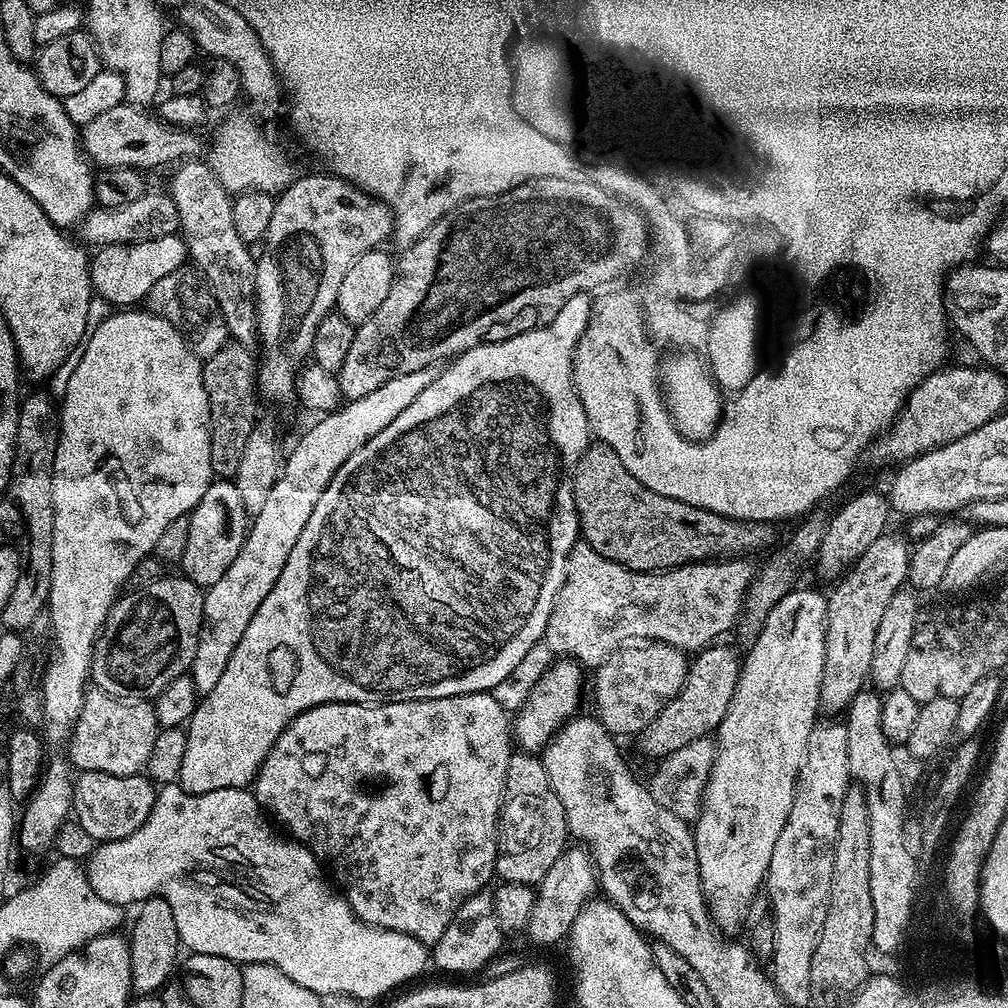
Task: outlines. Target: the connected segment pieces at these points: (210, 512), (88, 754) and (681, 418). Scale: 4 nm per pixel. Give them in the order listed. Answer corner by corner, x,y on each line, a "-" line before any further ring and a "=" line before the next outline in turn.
228,478
213,479
206,494
202,494
202,502
198,502
198,506
188,516
188,525
190,538
186,538
182,572
201,590
206,590
214,582
218,582
218,578
226,574
230,562
238,558
238,550
242,550
244,535
250,527
250,517
246,506
242,506
242,498
235,482
=
88,690
84,693
82,710
72,726
72,735
66,741
66,747
68,747
66,756
71,767
80,772
134,776
147,769
150,750
154,750
154,738
157,731
156,709
149,701
119,700
117,696
111,696
99,690
=
692,352
669,355
660,370
660,382
664,394
664,404
676,424
676,428
687,440
707,440
720,425
722,399
720,388
712,377
712,372

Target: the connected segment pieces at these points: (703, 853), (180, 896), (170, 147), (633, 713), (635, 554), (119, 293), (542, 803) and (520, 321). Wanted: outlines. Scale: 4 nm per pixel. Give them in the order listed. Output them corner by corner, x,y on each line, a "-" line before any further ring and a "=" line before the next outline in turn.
793,590
774,606
774,610
768,612
766,622
758,634
758,638
747,649
740,666
740,677
738,686
734,690
734,698
730,702
730,710
726,710
726,718
717,726
714,733
716,741
716,757
714,766
710,766
708,781
704,787
704,802
700,806
700,814
694,821
694,831
692,841
696,847
696,861
700,871
700,888
704,891
704,899
708,905
708,915
712,918
712,923
719,931
725,934
732,934
735,928
740,928
744,920
749,919
748,911
751,903
754,902
756,892
765,883
765,876
770,866
771,854
774,851
774,844
786,825
787,815
790,814
792,799
795,794
795,784
798,778
799,768
803,764
804,751
807,748
807,739
810,738
811,730
818,723
816,712
821,711
820,687
822,686
822,666
824,665
824,628
828,625
828,602
825,593
820,592
799,592
=
179,783
165,784
157,791
154,810
150,810
150,818
121,840
105,840
97,843
95,852
86,861
86,871
90,886
94,886
94,894
98,898
106,898
106,902
121,906
139,905
151,896
163,896
166,902
174,910
174,922
178,922
178,934
183,947
189,953
201,952
202,954
214,954
218,958
235,960
237,964
273,964
286,978
294,978
298,986
306,986
306,990
314,990
322,998
351,998
357,1002
363,1000
376,1000
395,988
411,982
415,976
423,974
430,968
429,945
416,940
406,933
395,932
392,929
378,928
367,924
365,920
356,916
347,900
335,887
328,888
329,877
324,877
321,861
317,860
314,853
304,844
301,844
287,835
272,832
268,824
264,824
265,813
257,802
255,795
248,788
223,788
222,790
210,790
201,796
193,796
191,792
185,792
=
123,103
106,110
94,122
86,122
80,129
80,147
85,156
97,169
126,166
149,170
159,164
172,164
187,161
205,151
205,141
200,141
199,131
175,128
172,124
152,116
147,107
=
657,640
632,642
616,652
595,669
595,715
613,737
635,737
654,719
669,700
682,690
688,677
689,657
680,649
=
599,442
589,443
587,450
582,454
582,458
576,467
576,472
572,475
572,489
574,490
576,515
580,517
580,536
583,543
590,545
594,550
598,550
598,554
602,554
602,558
610,558
610,562
618,562
635,572
664,572
667,568
677,568
683,564
694,564
697,560
724,557
740,558
745,554
752,554
748,552
760,552
763,548
770,547
776,540
775,527
772,524
759,524
749,520
728,520
725,516
695,508
686,502
678,502
674,498
666,498
666,494
654,494
654,490
642,486
642,482
638,482
638,478
634,478
634,474
630,474
630,470
626,470
626,466
622,466
622,458
618,458
618,454
614,454
614,450
610,450
610,446
=
177,234
174,236
163,236
162,238
154,238
146,242
138,242
137,244
115,244
114,246
106,246
99,249
91,257
90,271
92,274
92,290
97,297
100,296
108,304
116,304
112,306
136,306
136,304
147,297
150,286
154,286
154,282
159,282
161,278
166,278
166,274
174,274
174,270
185,267
188,260
188,247
184,245
183,236
=
523,750
513,751
506,770
503,803
499,812
499,848
495,875
509,884
539,886
546,870
554,866
558,854
569,843
568,823
550,786
550,778
539,755
=
538,178
528,180
525,184
519,184
500,196
483,196
477,200
462,202
457,208
450,210
442,218
438,218
438,222
434,222
434,226
430,226
430,230
426,230
426,234
422,234
420,240
415,240
413,244
403,249
404,257
395,265
396,277
392,280
390,294
386,294
382,306
378,306
378,310
374,310
370,318
366,318
359,324
354,334
354,342
350,342
346,362
342,362
338,373
341,397
345,401
357,400
370,394
370,390
378,390
378,386
386,386
386,382
390,382
390,378
398,378
398,374
414,374
414,370
433,367
436,362
434,360
445,359
444,361
447,361
479,344
493,344
499,340
514,338
526,330
546,326
558,314
558,310
562,310
562,306
570,302
570,298
595,293
608,286
603,286
603,284
608,284
611,280
616,280
619,276
634,271
643,262
644,255
648,252
648,244
650,245
648,221
638,209
627,201
621,200
615,192
602,190
602,186
594,186
587,180

